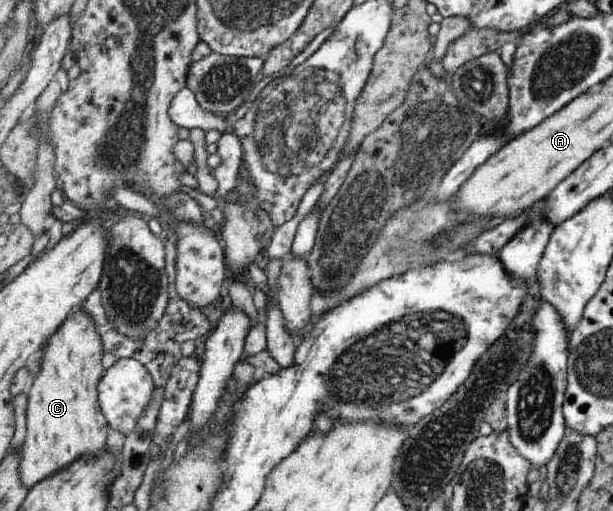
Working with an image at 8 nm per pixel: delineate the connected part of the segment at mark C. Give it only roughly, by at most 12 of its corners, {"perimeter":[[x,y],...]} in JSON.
{"perimeter":[[74,313],[27,392],[26,488],[106,454],[105,347]]}

